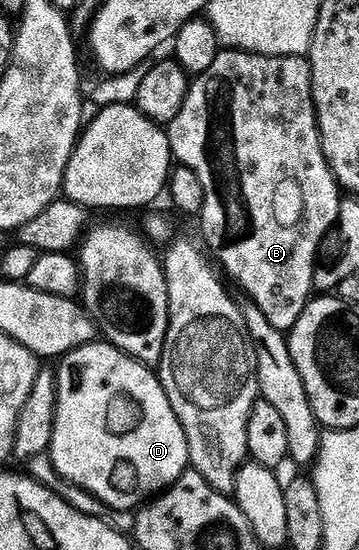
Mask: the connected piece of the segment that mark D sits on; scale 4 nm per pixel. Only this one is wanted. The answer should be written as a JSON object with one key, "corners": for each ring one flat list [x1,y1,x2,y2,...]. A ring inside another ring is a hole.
{"corners":[[100,341,69,350,62,361,67,367,76,367,76,383,72,383,72,375,68,375,68,395,64,395,64,403,56,403,48,450,48,458,62,478,82,487,106,506,130,513,168,490,189,470,189,442,185,430,155,370]]}

